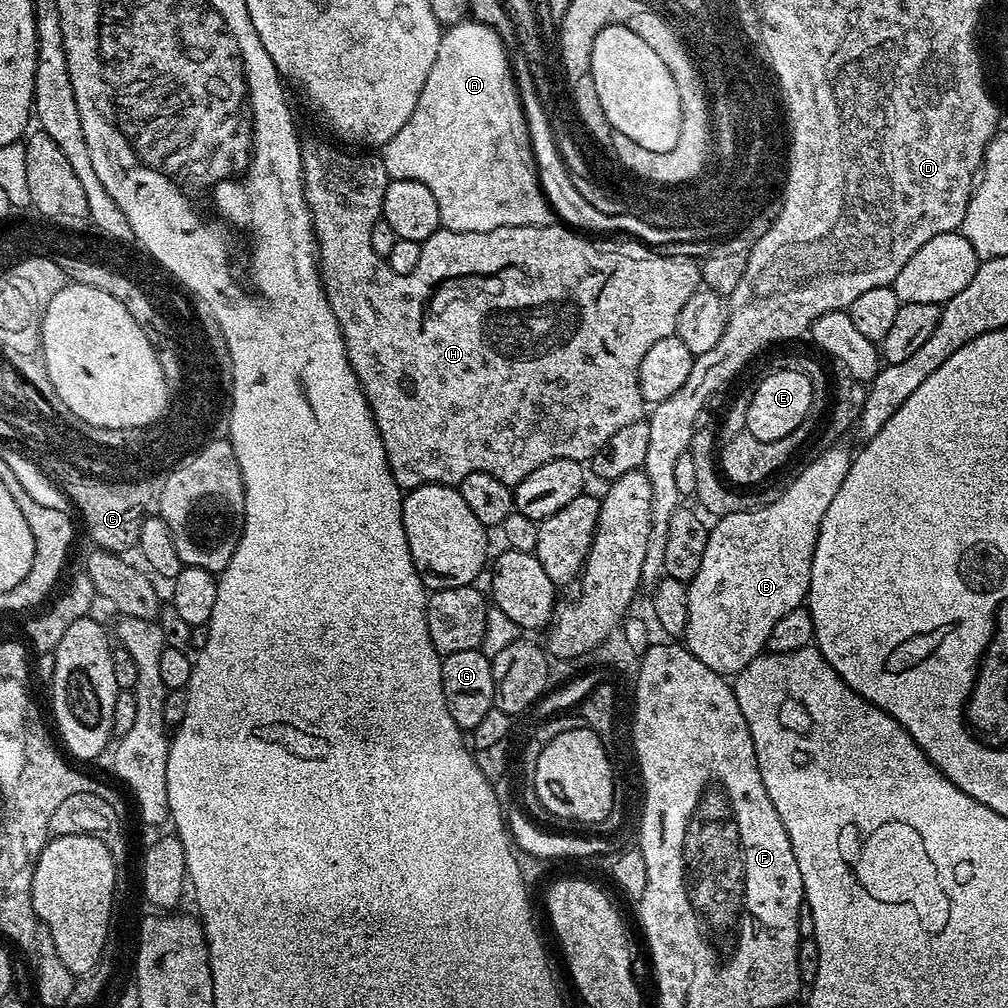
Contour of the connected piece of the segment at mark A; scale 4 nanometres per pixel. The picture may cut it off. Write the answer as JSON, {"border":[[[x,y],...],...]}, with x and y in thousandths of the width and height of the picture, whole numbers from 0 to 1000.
{"border":[[[461,22],[459,24],[449,24],[438,35],[435,54],[431,58],[431,65],[427,65],[427,73],[423,73],[423,85],[419,85],[419,93],[415,93],[415,105],[411,113],[387,137],[385,142],[380,144],[379,158],[383,165],[383,173],[386,179],[410,179],[419,181],[427,192],[431,192],[431,200],[435,200],[435,212],[439,225],[451,230],[481,230],[490,228],[498,224],[542,224],[549,221],[550,211],[544,202],[544,197],[540,195],[540,190],[536,187],[536,176],[532,170],[532,158],[528,152],[528,134],[524,132],[524,119],[520,116],[520,107],[516,104],[516,92],[512,89],[512,81],[508,77],[508,64],[505,53],[502,51],[499,42],[482,26],[471,22]]]}

